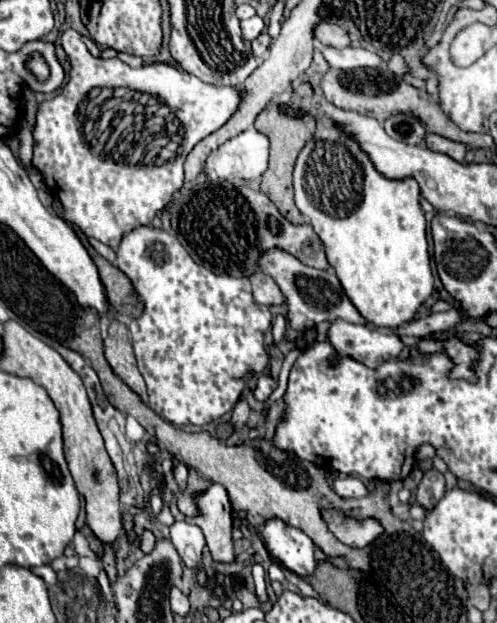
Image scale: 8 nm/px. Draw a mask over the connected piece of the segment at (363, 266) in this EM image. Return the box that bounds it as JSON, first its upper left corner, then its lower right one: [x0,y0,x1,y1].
[295,126,433,330]

